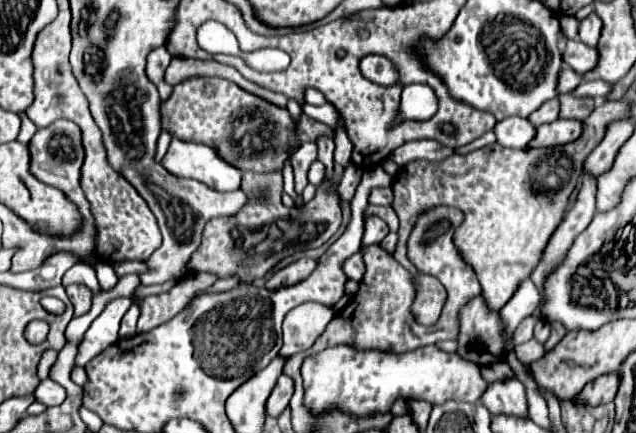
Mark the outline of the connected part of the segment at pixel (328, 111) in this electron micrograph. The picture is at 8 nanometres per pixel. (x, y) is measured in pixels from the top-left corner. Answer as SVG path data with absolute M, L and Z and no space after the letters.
M305 103L305 105L303 105L303 111L305 111L309 117L313 117L313 119L317 119L317 121L329 125L329 127L335 127L337 117L339 117L339 111L337 111L331 103L325 103L325 105L321 105L321 107L307 105L307 103Z

